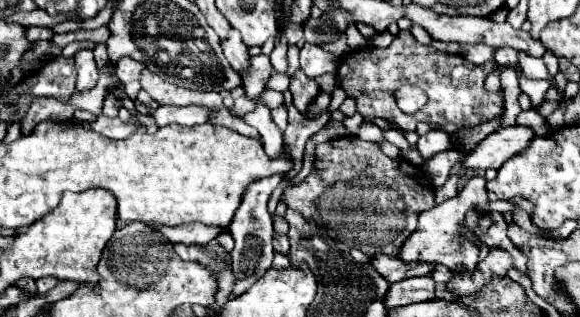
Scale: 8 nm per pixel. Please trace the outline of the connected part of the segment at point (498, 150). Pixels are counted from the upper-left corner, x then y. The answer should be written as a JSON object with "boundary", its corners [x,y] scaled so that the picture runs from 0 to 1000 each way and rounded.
{"boundary":[[[898,394],[860,401],[833,445],[826,445],[826,457],[798,495],[795,521],[816,539],[860,533],[874,502],[905,476],[919,426],[922,420],[912,401],[898,401]]]}

